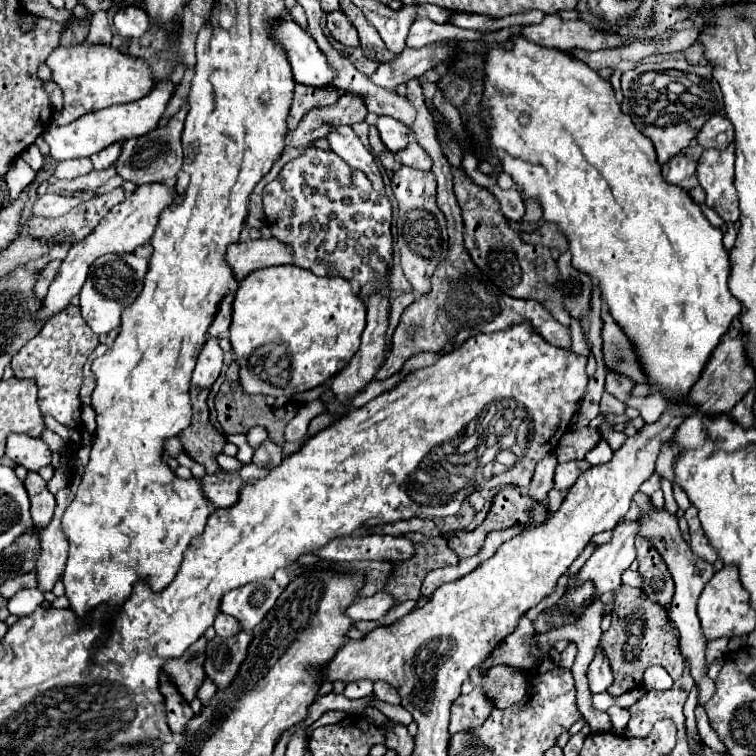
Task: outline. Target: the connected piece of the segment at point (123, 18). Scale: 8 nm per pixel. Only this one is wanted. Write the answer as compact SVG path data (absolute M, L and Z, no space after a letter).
M139 6L119 8L115 14L115 28L123 38L139 38L149 30L149 16Z

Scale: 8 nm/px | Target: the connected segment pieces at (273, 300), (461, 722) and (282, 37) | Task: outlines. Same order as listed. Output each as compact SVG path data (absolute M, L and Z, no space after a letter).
M287 264L287 266L271 266L271 268L263 268L257 270L253 274L249 274L243 282L239 282L239 290L235 292L235 302L233 302L233 322L231 322L231 344L233 344L233 354L237 364L241 366L241 386L245 392L249 394L265 394L265 396L287 396L287 394L297 394L297 392L307 392L311 388L317 388L321 384L325 384L329 378L333 378L337 372L341 372L349 360L355 356L355 352L359 350L361 344L361 332L365 328L365 312L367 306L363 304L363 300L359 296L353 294L353 288L347 280L341 278L319 278L313 272L307 272L299 266Z
M475 668L469 676L469 680L473 685L471 694L467 696L459 696L455 700L455 704L451 704L451 720L449 720L449 734L457 734L457 732L469 732L471 728L477 728L485 722L485 718L489 716L489 712L493 710L493 704L485 698L483 694L483 680L485 674L479 672L479 668Z
M279 20L273 26L273 40L287 52L297 84L305 84L305 86L313 86L313 88L329 88L329 86L333 86L335 72L329 68L327 56L319 50L315 40L299 24L295 24L293 20Z

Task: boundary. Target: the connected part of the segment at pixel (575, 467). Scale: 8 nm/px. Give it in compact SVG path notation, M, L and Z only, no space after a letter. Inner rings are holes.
M571 460L571 462L559 464L555 468L555 488L569 490L575 484L575 480L579 478L579 474L583 474L589 468L591 468L591 464L587 460Z

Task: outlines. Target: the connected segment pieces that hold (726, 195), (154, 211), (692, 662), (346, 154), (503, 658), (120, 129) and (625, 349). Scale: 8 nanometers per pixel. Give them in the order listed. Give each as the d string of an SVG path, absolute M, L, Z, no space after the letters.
M735 142L725 150L705 150L697 164L699 184L705 190L705 204L725 222L739 220L739 200L734 187Z
M143 184L137 186L137 190L125 198L121 204L117 204L115 208L111 208L111 212L99 222L99 226L85 236L83 240L79 240L77 244L71 246L67 258L61 264L61 272L59 276L53 280L49 294L43 300L43 310L39 312L39 318L47 318L53 316L61 310L65 310L69 306L69 300L73 296L79 294L81 286L85 284L87 278L87 270L93 264L95 258L105 256L105 254L125 254L125 252L133 252L137 246L147 244L157 228L157 220L163 208L167 208L173 202L173 186L165 186L165 184Z
M643 502L641 508L647 510L649 516L639 518L639 524L641 524L639 534L645 536L657 548L657 552L663 556L663 560L665 560L671 576L673 576L675 594L673 594L673 600L671 600L669 616L671 616L673 624L677 626L679 634L681 634L679 648L681 648L681 656L683 656L683 662L687 666L687 672L691 672L691 678L695 682L697 702L701 706L705 706L705 702L711 700L711 696L715 692L715 682L707 676L707 662L705 662L705 644L707 644L707 640L703 640L703 632L699 628L697 600L699 600L699 594L701 594L703 586L713 578L715 568L713 568L713 564L707 564L707 560L699 560L699 556L695 556L691 552L691 546L683 540L681 530L677 526L677 516L671 516L665 510L655 510L655 508L647 506L647 502Z
M349 126L333 128L333 132L327 134L327 140L329 140L331 150L335 154L339 154L351 168L365 172L365 176L369 176L373 188L379 194L387 196L385 184L381 180L381 174L379 174L379 168L377 168L377 162L375 162L375 156L361 144L361 140L353 132L353 128L349 128Z
M521 618L519 626L515 628L515 632L511 636L507 636L501 646L497 646L493 650L493 654L481 664L481 668L491 668L497 664L509 664L515 668L533 668L535 660L529 652L529 644L531 638L535 634L531 634L531 620L529 618Z
M167 76L165 80L161 80L155 88L155 92L147 94L145 98L131 102L131 104L117 104L111 108L103 108L97 112L89 112L85 116L81 116L79 120L67 124L67 126L55 126L53 132L47 138L47 144L51 148L51 158L53 160L69 160L69 158L81 158L81 156L91 156L115 142L127 140L127 138L139 138L151 130L157 128L167 100L171 98L171 92L175 90L175 84L171 82L171 78Z
M603 306L601 318L603 318L601 338L603 338L605 368L611 370L611 372L617 372L621 376L627 376L631 382L647 384L647 376L645 376L645 372L641 368L639 356L635 354L631 340L625 336L625 332L613 320L607 306Z

